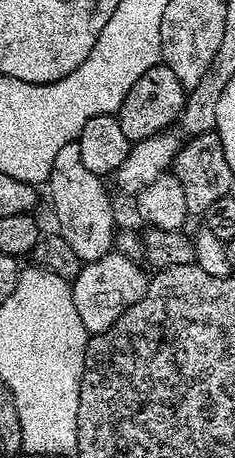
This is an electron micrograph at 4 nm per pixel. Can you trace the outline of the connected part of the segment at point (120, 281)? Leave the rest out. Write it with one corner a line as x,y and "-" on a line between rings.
112,253
80,266
79,276
71,283
71,292
73,305
77,305
77,314
81,316
81,325
85,325
88,336
108,331
113,321
129,309
129,305
137,305
137,301
145,297
149,275
138,266
140,264
136,260
120,253

